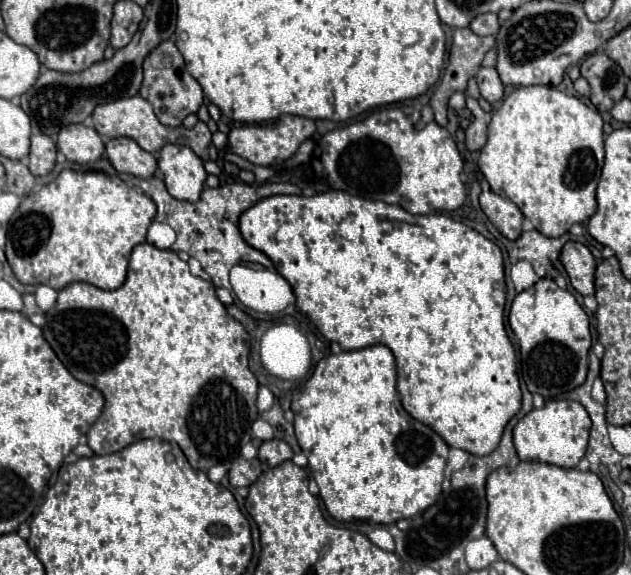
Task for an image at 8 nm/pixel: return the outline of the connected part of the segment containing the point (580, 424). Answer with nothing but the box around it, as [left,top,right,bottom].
[512,399,592,469]

